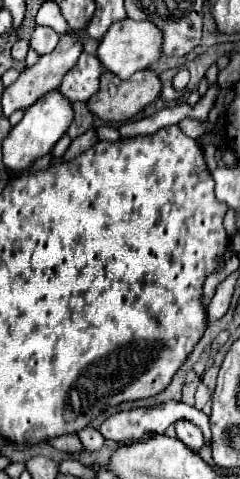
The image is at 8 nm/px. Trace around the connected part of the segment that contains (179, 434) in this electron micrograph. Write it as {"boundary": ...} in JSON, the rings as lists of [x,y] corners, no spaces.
{"boundary":[[[178,420],[176,424],[176,438],[182,440],[190,450],[200,450],[204,446],[204,438],[200,428],[196,428],[192,422],[188,420]]]}

